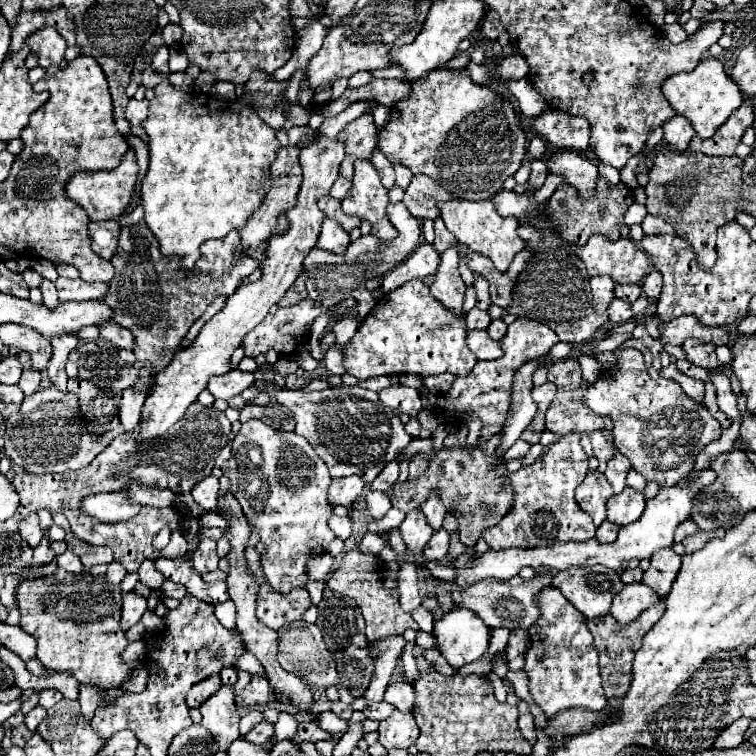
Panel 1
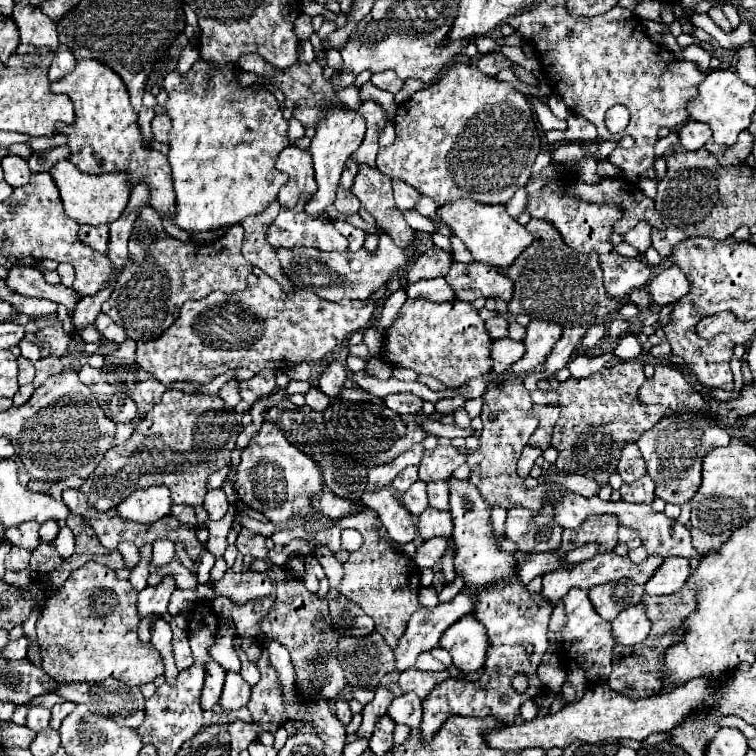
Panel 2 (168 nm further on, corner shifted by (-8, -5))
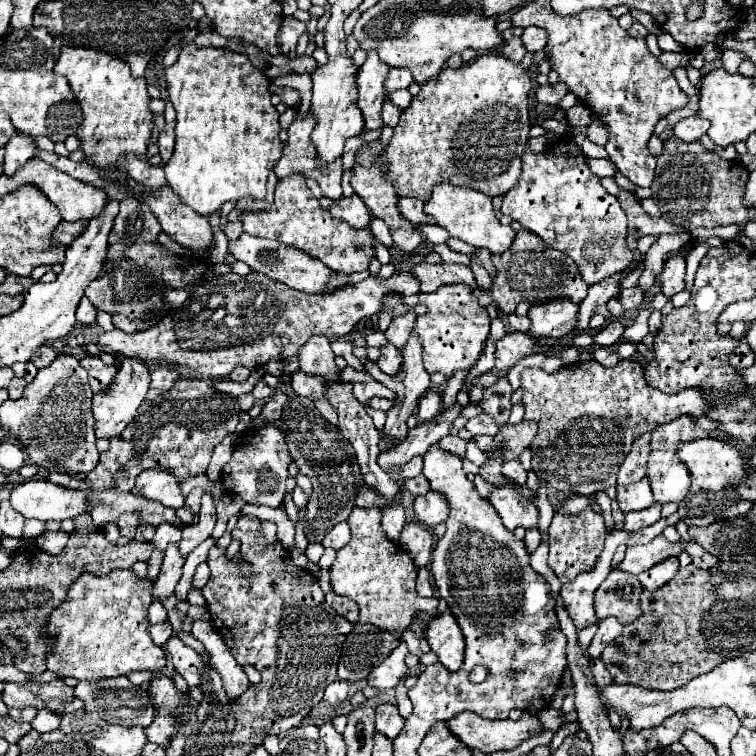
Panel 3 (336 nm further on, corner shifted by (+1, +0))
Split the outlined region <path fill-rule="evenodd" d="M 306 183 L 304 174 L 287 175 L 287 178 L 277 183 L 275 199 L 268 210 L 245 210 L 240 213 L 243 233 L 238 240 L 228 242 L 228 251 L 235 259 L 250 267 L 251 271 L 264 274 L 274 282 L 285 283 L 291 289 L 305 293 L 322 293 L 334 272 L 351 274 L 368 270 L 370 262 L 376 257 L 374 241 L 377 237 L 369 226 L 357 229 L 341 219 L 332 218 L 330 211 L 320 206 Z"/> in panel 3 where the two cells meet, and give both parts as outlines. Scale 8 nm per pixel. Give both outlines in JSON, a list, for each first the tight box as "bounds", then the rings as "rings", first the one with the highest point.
[{"bounds":[240,174,377,274],"rings":[[[290,174],[279,180],[275,187],[275,199],[268,210],[240,213],[243,232],[300,249],[306,255],[323,260],[335,272],[351,274],[368,270],[370,262],[376,257],[374,241],[377,237],[371,227],[357,229],[341,219],[332,218],[330,211],[320,206],[306,183],[304,174]]]},{"bounds":[228,233,335,293],"rings":[[[241,233],[238,240],[228,242],[228,251],[234,255],[235,259],[245,263],[251,271],[268,276],[274,282],[285,283],[291,289],[305,291],[305,293],[322,293],[324,286],[335,270],[328,267],[319,258],[306,255],[304,251],[289,247],[278,241],[273,241],[261,237],[254,237],[248,233]]]}]

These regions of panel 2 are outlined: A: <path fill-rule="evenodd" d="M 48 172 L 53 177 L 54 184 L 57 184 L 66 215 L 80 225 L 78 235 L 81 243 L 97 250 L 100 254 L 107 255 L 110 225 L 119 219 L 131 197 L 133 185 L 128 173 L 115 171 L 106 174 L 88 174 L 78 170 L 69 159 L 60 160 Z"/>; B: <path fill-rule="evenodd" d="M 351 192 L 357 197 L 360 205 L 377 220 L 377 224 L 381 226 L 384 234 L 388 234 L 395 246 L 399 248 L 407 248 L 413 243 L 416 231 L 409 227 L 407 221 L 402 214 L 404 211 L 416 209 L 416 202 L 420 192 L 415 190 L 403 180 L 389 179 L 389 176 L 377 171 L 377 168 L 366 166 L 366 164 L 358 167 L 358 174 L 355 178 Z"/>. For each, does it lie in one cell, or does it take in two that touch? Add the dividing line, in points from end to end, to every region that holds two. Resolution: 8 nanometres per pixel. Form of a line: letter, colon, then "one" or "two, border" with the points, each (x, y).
A: two, border (80, 225), (95, 225), (109, 225)
B: two, border (392, 179), (391, 189), (394, 204), (401, 212)

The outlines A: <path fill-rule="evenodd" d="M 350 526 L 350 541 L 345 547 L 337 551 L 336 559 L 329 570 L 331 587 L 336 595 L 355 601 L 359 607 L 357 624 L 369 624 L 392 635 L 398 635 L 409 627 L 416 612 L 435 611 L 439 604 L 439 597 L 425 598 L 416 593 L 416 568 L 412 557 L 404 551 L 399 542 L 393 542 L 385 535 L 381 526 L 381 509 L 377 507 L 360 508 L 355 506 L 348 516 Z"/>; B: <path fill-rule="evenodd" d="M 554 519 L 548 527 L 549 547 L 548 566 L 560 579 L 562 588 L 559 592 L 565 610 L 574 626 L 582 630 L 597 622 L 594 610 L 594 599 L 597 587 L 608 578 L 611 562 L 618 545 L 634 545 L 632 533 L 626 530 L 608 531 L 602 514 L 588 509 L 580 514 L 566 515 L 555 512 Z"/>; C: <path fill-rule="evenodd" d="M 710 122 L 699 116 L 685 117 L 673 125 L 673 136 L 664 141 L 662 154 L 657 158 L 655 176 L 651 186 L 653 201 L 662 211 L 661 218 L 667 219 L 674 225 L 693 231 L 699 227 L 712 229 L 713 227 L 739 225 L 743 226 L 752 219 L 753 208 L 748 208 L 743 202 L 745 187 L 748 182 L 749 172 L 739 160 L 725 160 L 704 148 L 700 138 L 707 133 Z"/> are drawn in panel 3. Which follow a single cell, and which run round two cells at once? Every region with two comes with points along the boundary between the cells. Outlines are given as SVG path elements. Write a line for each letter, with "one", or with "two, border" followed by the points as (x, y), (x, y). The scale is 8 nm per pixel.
A: one
B: two, border (608, 531), (602, 550), (593, 568), (581, 571), (569, 582), (563, 583)
C: two, border (673, 136), (687, 141), (699, 140)

